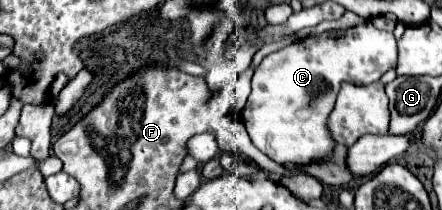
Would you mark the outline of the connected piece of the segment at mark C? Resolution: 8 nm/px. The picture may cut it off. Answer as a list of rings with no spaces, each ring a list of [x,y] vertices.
[[[372,21],[350,29],[326,31],[266,55],[252,75],[252,93],[242,111],[242,123],[252,143],[282,167],[326,159],[336,147],[328,131],[328,115],[340,83],[374,83],[396,65],[396,57],[394,35],[376,29]]]

